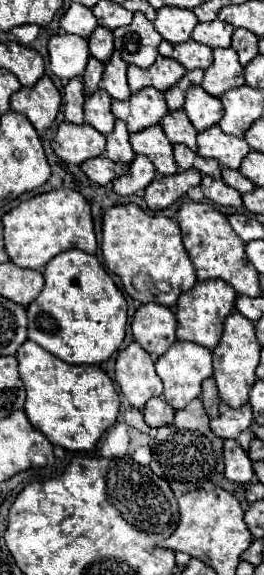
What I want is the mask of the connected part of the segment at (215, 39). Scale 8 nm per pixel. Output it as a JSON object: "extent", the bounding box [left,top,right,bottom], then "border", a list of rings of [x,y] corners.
{"extent":[192,19,234,49],"border":[[[214,19],[214,21],[208,21],[208,23],[198,23],[192,31],[192,39],[202,43],[202,45],[208,45],[212,49],[230,47],[232,31],[234,31],[232,25],[228,25],[220,19]]]}

